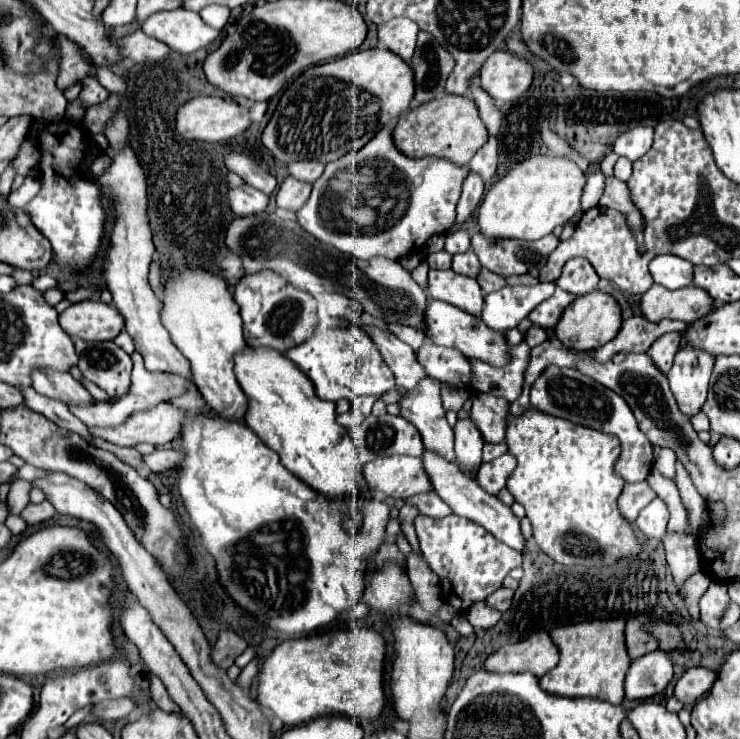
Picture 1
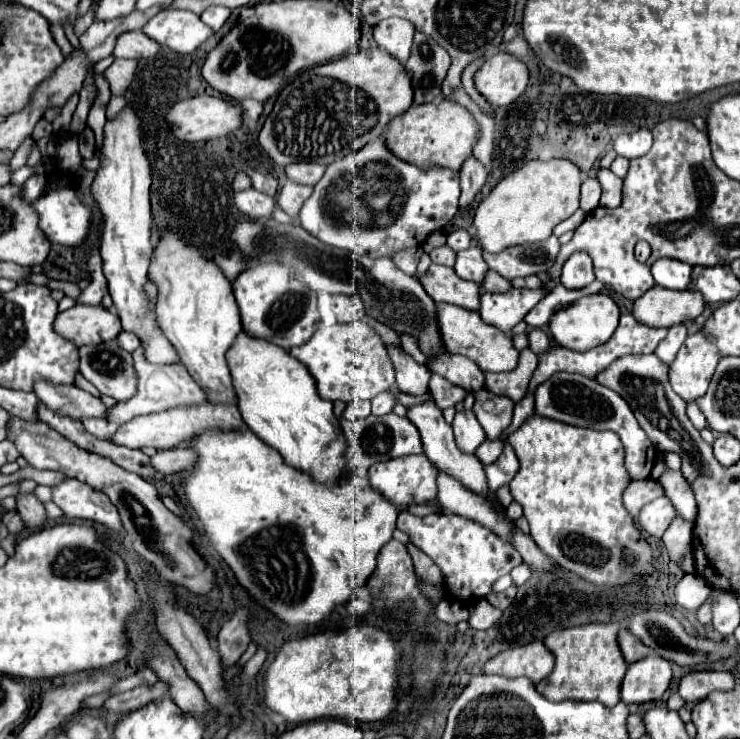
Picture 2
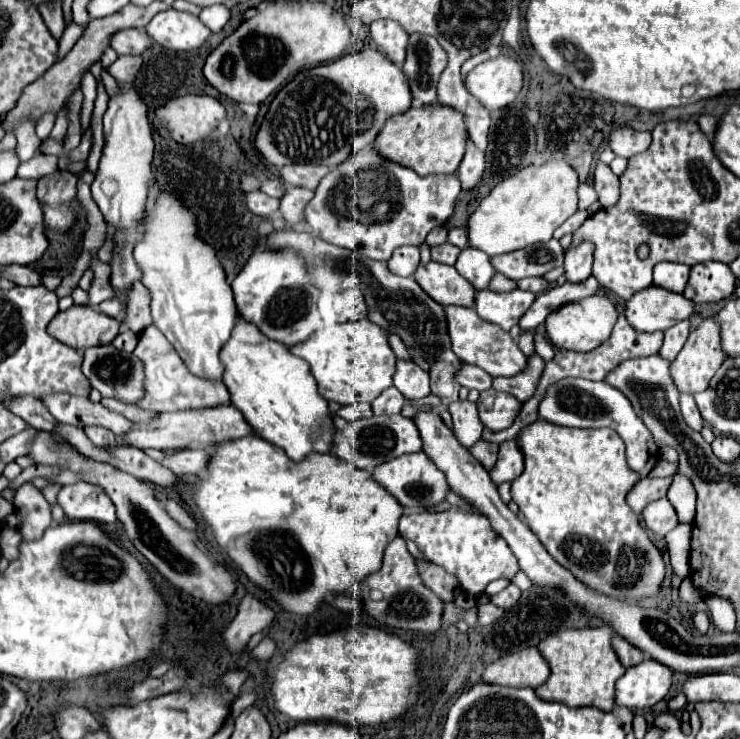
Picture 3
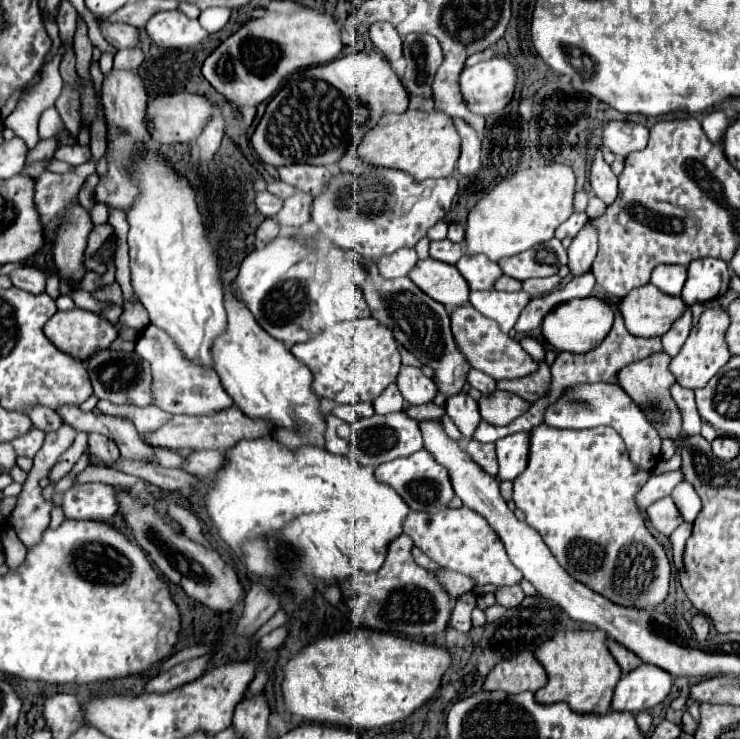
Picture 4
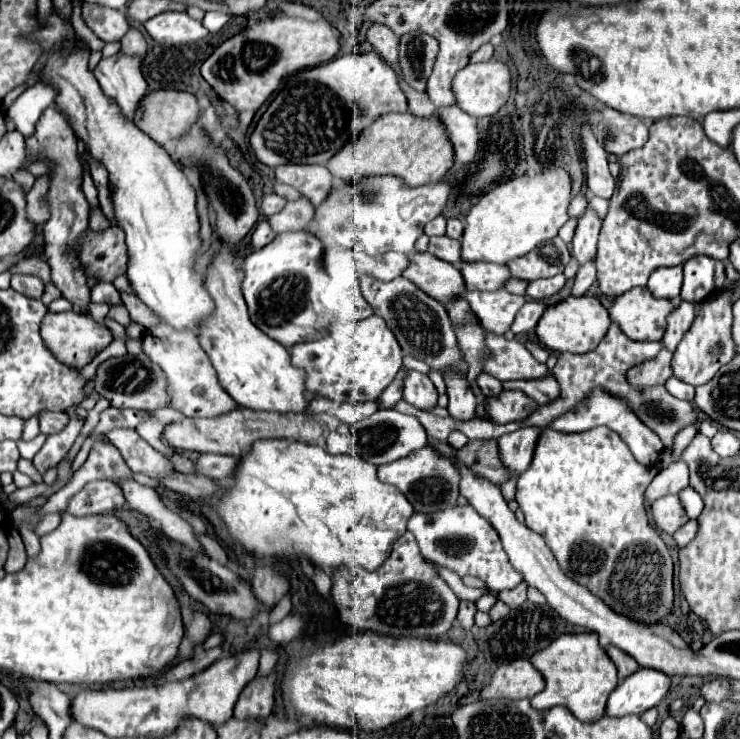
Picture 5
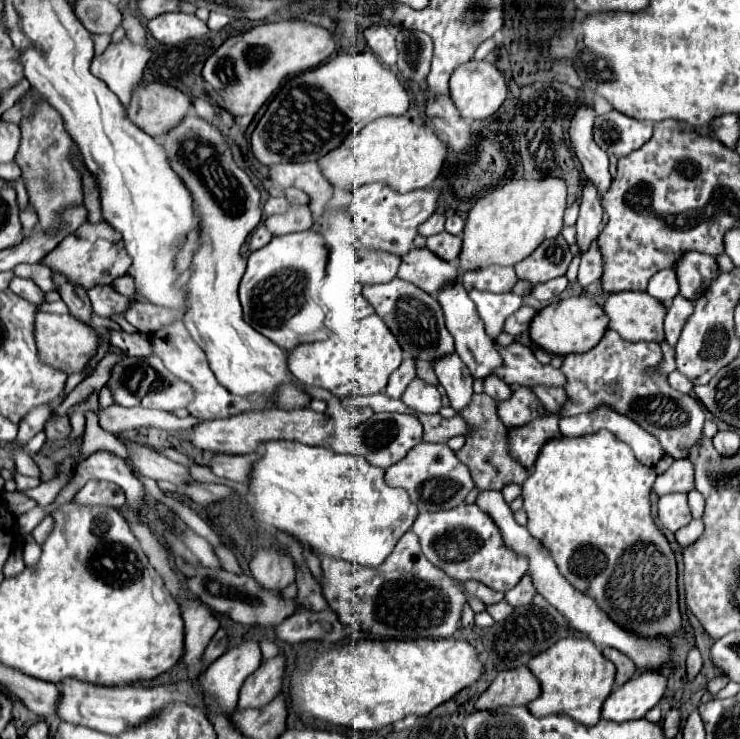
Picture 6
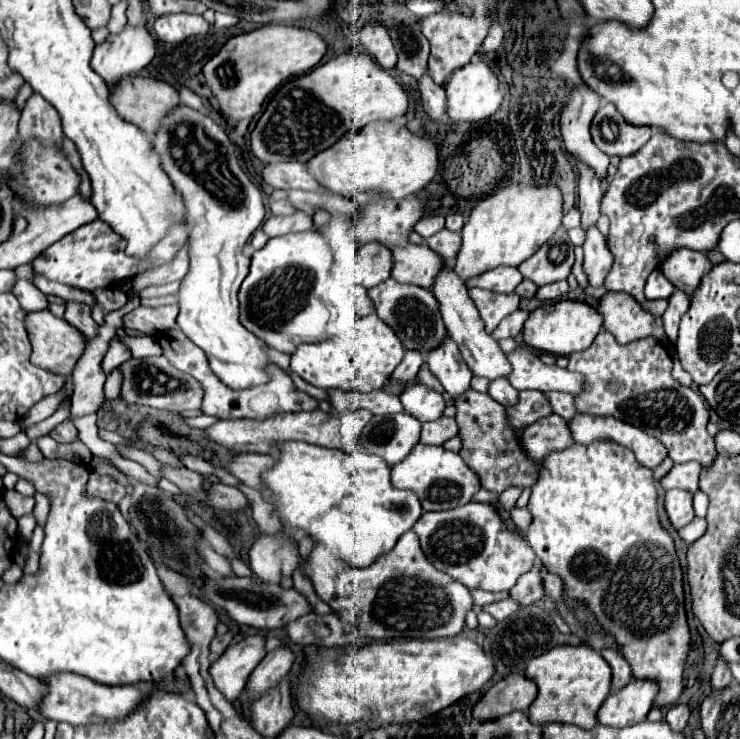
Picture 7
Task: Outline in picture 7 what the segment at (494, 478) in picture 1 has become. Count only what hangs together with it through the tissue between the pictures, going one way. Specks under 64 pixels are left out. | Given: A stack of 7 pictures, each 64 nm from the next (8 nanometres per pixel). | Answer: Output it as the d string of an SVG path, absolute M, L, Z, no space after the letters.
M556 414L540 418L532 426L520 430L518 440L522 452L530 460L540 460L544 458L544 454L548 454L548 450L556 450L572 444L572 436L568 434L566 420Z

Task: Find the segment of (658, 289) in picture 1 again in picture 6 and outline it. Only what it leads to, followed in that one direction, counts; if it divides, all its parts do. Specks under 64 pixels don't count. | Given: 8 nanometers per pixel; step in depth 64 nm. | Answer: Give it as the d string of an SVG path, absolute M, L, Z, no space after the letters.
M620 292L604 302L604 312L610 318L608 328L620 332L630 342L662 342L662 320L666 304L650 298L648 292Z

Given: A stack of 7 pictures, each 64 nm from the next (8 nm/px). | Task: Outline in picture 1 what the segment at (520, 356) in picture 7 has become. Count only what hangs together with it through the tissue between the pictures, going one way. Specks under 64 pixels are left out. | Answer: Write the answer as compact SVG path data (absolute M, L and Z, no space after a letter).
M428 298L428 306L424 310L424 328L426 328L424 334L430 342L448 346L448 348L456 348L468 358L478 358L492 366L504 366L504 362L508 362L508 344L506 344L504 334L500 334L496 330L488 330L488 326L484 326L484 322L480 322L480 318L466 314L464 310L460 310L452 304Z

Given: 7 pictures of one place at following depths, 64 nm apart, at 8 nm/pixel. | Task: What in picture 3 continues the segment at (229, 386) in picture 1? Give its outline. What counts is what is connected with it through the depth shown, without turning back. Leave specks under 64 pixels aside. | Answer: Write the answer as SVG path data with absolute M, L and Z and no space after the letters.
M168 194L156 196L154 206L148 210L148 218L144 218L144 242L136 246L134 258L136 262L140 262L140 268L144 270L142 282L152 294L150 308L154 326L166 336L166 340L174 346L174 350L180 354L180 358L194 376L222 382L224 364L220 360L220 350L232 336L238 310L232 288L216 258L216 252L212 250L212 246L196 238L196 222L192 222L188 210L180 210L176 198L168 198Z

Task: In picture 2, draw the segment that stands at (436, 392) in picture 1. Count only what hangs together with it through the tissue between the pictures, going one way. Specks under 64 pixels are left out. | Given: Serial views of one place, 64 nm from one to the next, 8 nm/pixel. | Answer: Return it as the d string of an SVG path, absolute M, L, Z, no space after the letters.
M434 400L410 406L406 416L418 428L418 432L422 436L422 444L424 444L424 454L430 458L432 464L436 464L440 470L452 474L454 478L460 478L460 482L464 482L468 488L476 490L478 494L488 494L488 486L484 482L484 468L482 468L480 460L468 458L468 454L460 454L460 450L456 450L456 444L452 438L452 428L444 422L442 410L436 406Z

